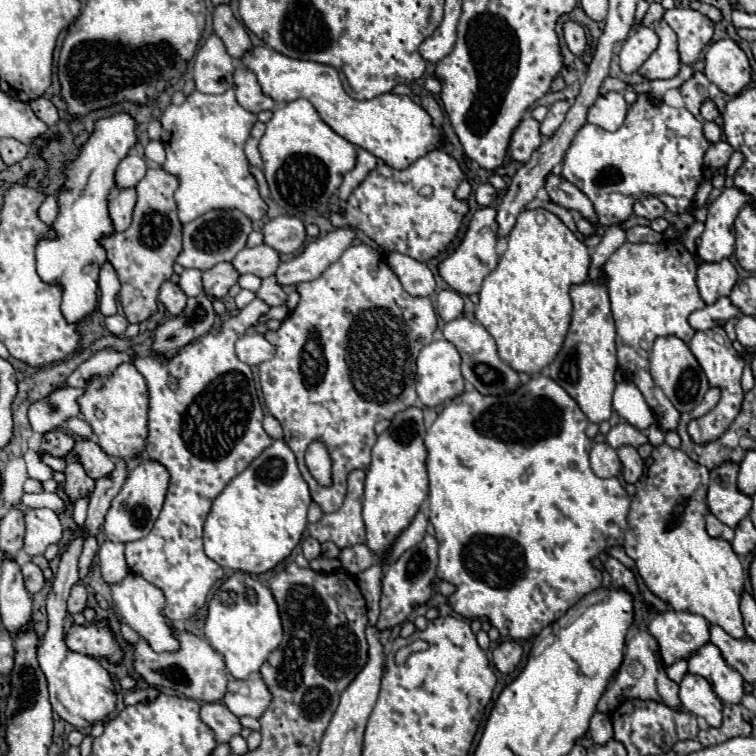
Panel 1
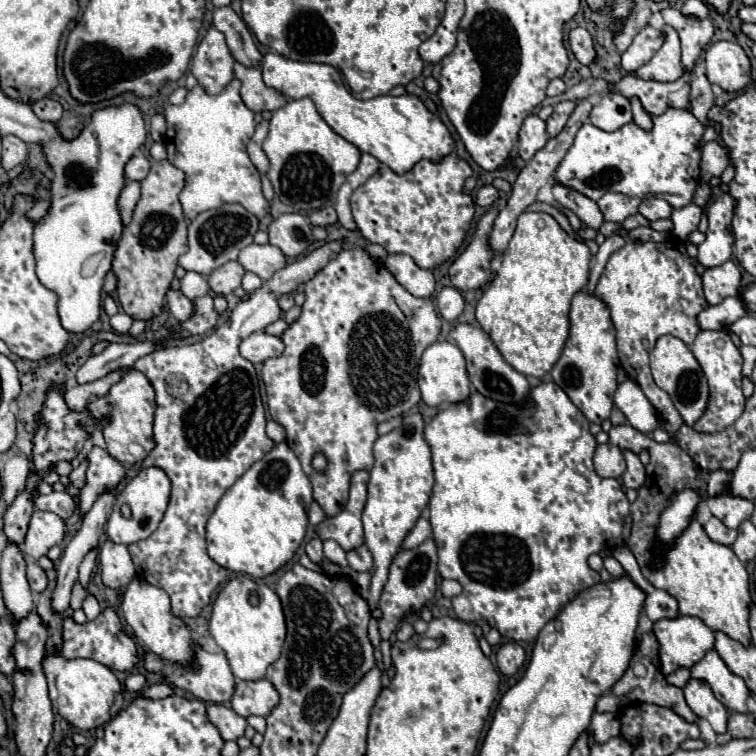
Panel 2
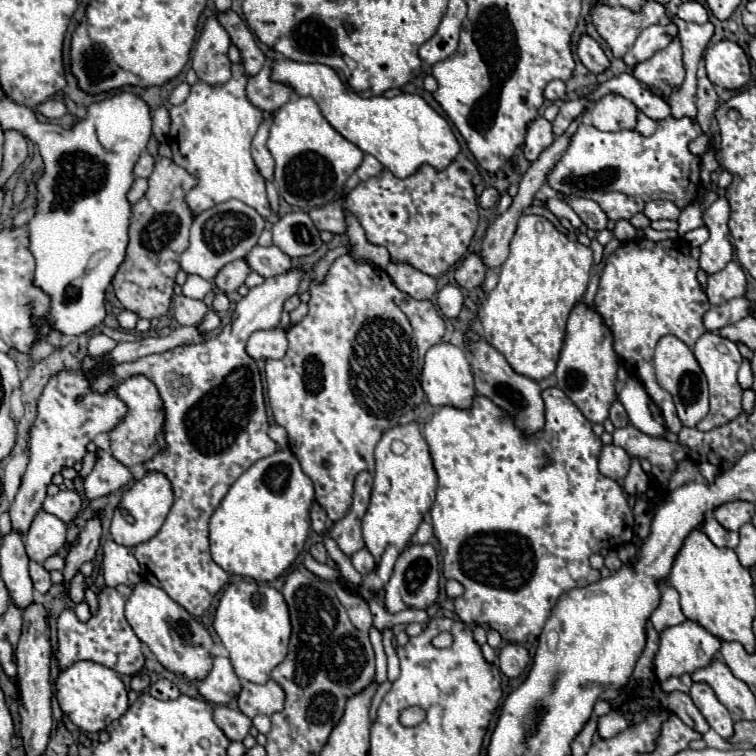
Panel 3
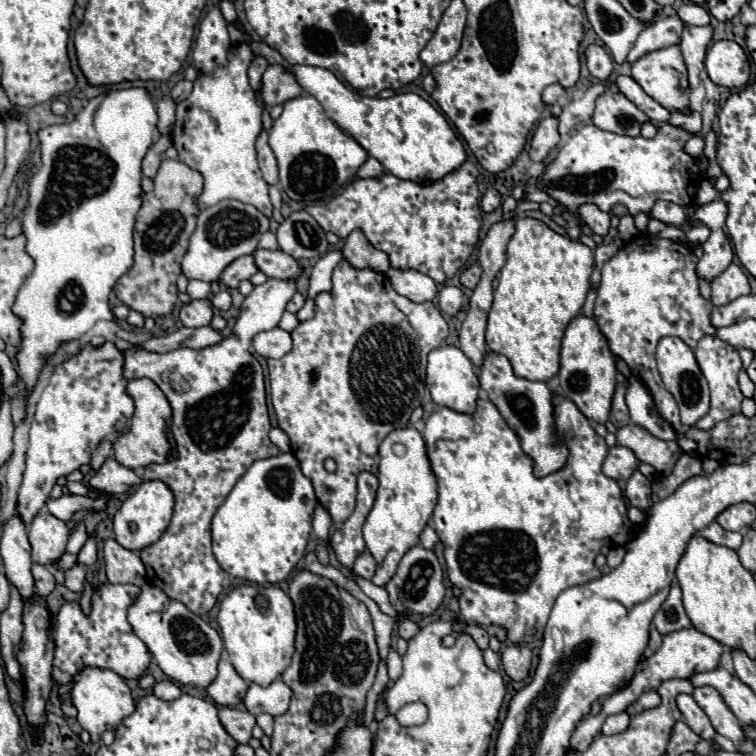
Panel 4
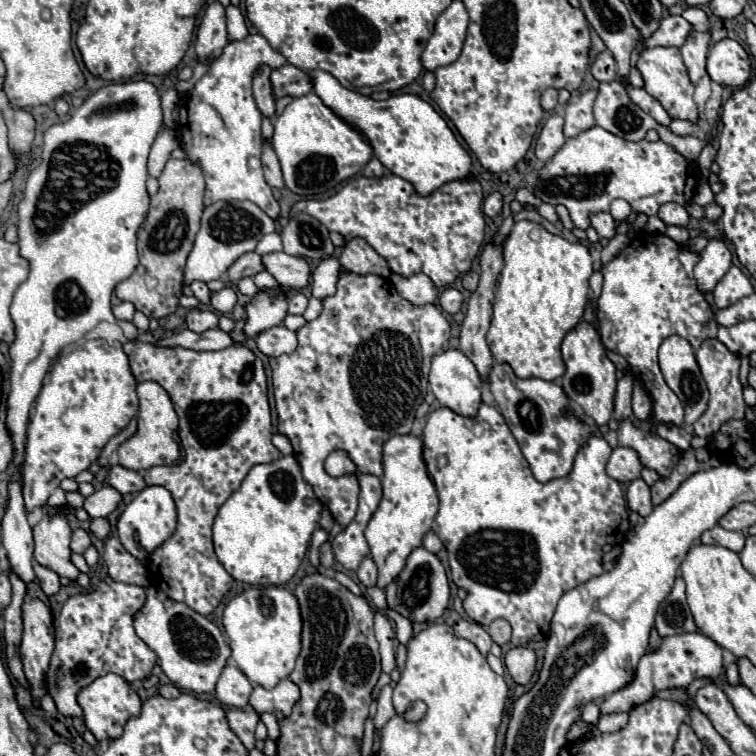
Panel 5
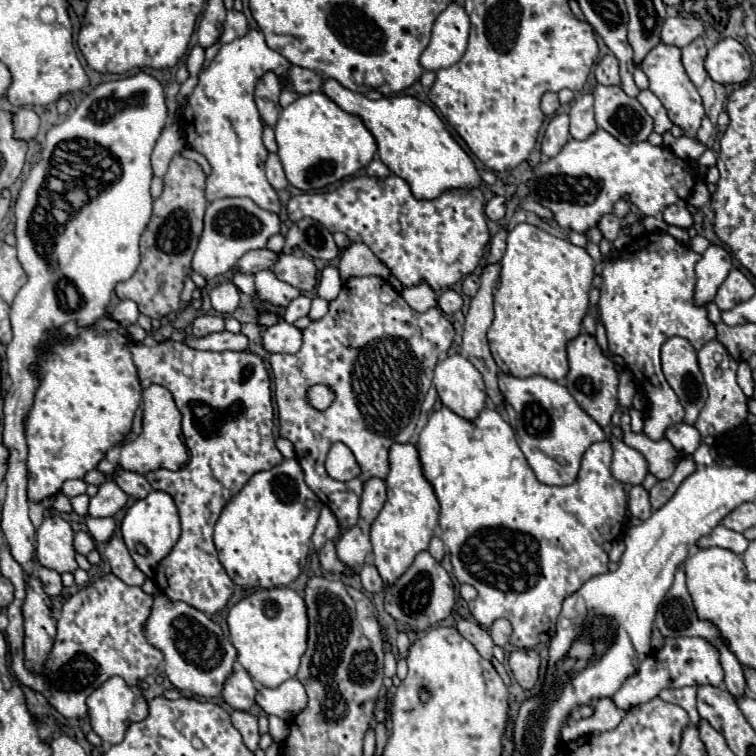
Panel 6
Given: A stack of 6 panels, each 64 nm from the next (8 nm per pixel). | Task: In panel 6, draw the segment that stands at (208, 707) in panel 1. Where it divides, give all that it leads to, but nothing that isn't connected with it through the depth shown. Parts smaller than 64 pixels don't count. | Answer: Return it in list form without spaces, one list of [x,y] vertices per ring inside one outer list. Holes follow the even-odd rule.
[[[234,710],[230,714],[230,720],[232,720],[234,728],[242,734],[246,748],[254,752],[258,748],[258,740],[260,740],[260,734],[258,734],[258,718],[254,714],[250,714],[250,712]]]

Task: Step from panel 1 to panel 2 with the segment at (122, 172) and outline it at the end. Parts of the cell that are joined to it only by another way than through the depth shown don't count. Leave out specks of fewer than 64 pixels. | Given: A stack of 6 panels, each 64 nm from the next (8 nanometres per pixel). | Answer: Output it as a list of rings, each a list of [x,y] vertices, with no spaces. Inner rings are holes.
[[[136,154],[136,156],[132,156],[132,158],[126,162],[126,166],[124,166],[124,178],[128,178],[128,180],[138,180],[138,182],[140,182],[140,180],[144,180],[144,176],[148,174],[148,168],[150,168],[148,158]]]

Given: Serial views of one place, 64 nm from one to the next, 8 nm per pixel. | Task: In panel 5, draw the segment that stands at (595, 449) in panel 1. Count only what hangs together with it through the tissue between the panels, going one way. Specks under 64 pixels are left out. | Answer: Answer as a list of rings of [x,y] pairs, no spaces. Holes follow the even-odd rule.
[[[618,446],[612,450],[608,464],[606,464],[606,474],[618,482],[632,482],[636,476],[640,476],[642,462],[638,454],[632,448]]]

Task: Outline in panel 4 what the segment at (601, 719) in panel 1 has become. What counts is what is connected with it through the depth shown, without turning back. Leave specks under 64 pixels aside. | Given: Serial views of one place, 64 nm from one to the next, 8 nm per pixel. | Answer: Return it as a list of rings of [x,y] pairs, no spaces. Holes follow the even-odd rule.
[[[620,712],[620,714],[612,714],[604,720],[602,724],[602,734],[606,736],[612,736],[612,734],[618,734],[618,732],[624,732],[628,728],[628,714],[626,712]]]

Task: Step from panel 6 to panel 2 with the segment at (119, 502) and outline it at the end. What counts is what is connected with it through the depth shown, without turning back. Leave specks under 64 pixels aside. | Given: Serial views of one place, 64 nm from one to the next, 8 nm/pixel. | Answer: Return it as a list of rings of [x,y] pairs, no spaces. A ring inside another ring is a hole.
[[[50,492],[48,496],[32,496],[30,500],[32,500],[32,504],[34,504],[38,510],[54,512],[54,514],[58,514],[62,520],[70,518],[70,514],[76,510],[74,500],[72,500],[66,492]]]

